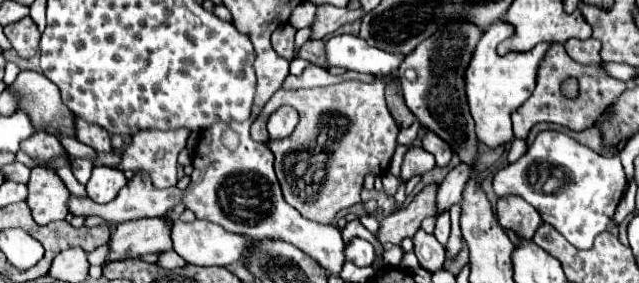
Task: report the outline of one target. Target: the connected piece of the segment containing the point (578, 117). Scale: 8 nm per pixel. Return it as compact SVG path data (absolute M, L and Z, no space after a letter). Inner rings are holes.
M551 43L551 47L547 49L537 69L537 85L535 85L533 95L513 113L513 133L515 137L525 139L529 129L537 121L549 121L549 123L569 127L573 131L583 131L591 127L597 121L597 117L601 117L601 113L605 113L605 109L609 109L609 105L613 105L619 99L619 95L621 95L621 81L607 75L601 63L591 63L591 65L575 63L567 55L561 43ZM569 77L575 77L579 81L581 97L577 97L577 101L567 101L565 97L561 97L561 81Z

